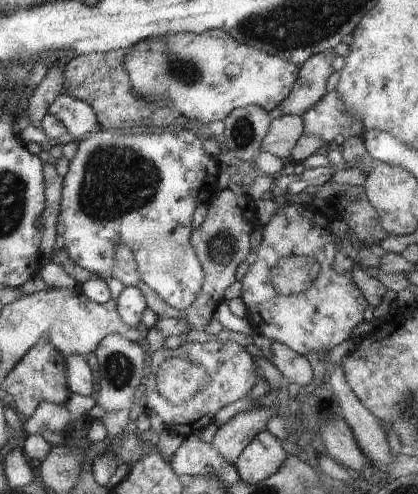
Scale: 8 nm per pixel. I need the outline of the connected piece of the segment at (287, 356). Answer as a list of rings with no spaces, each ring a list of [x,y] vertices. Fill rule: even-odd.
[[[272,342],[270,349],[272,352],[271,363],[280,370],[289,383],[294,382],[300,386],[312,384],[314,373],[306,356],[296,354],[292,348],[278,342]]]

